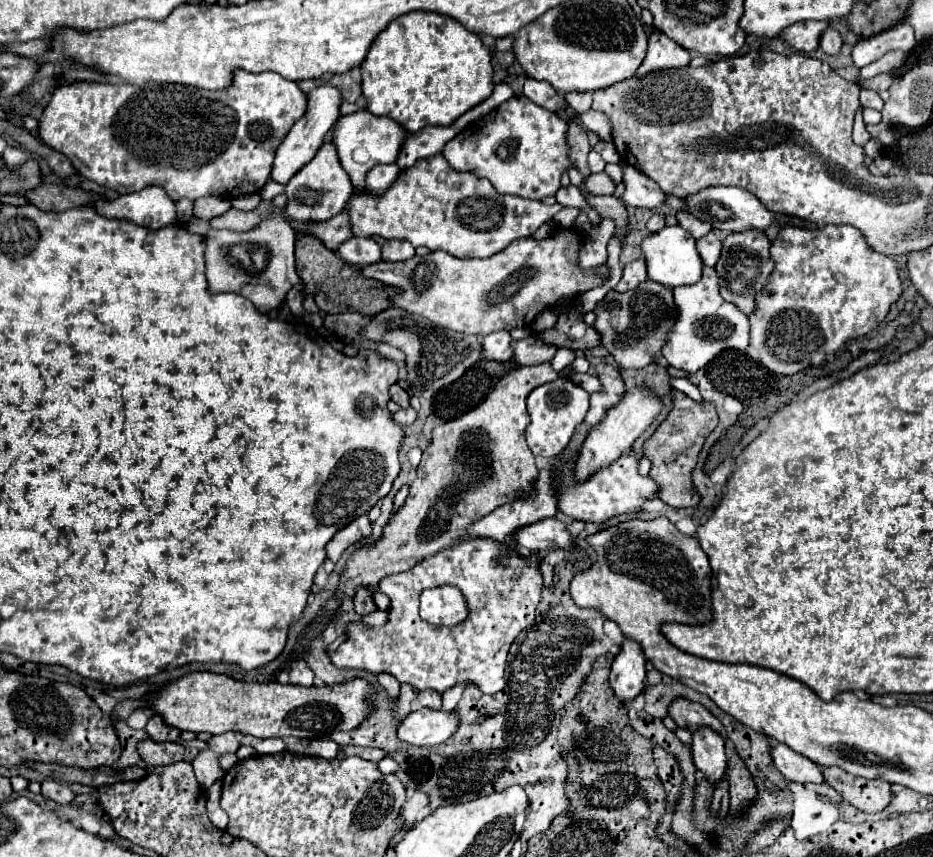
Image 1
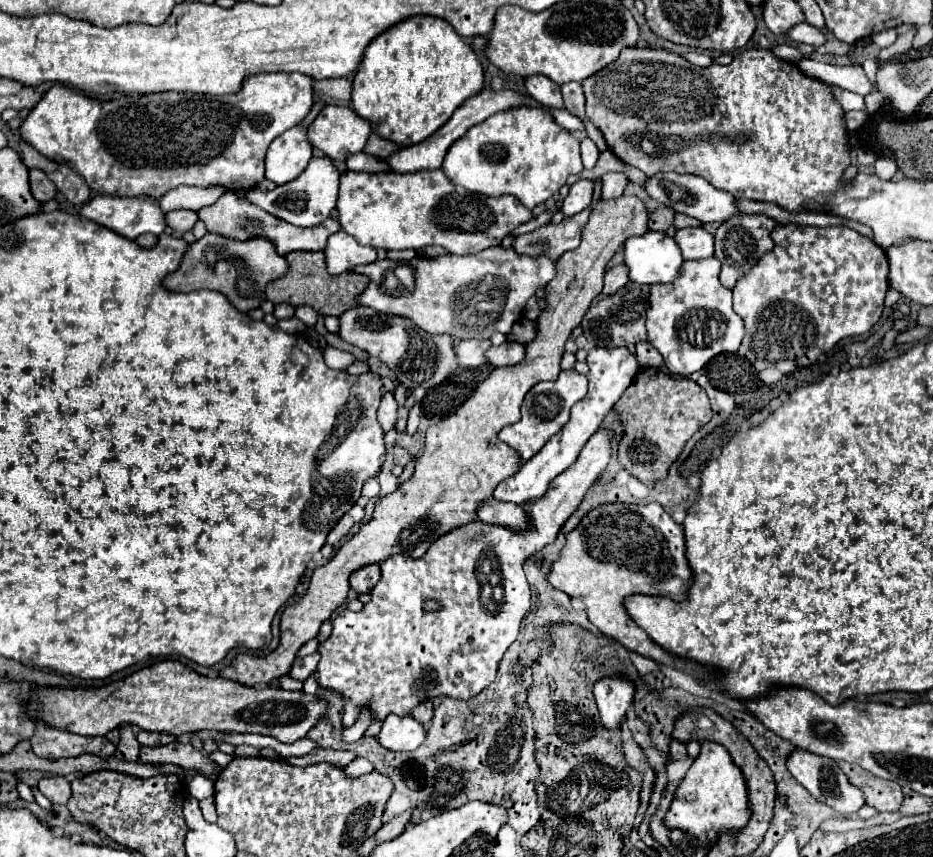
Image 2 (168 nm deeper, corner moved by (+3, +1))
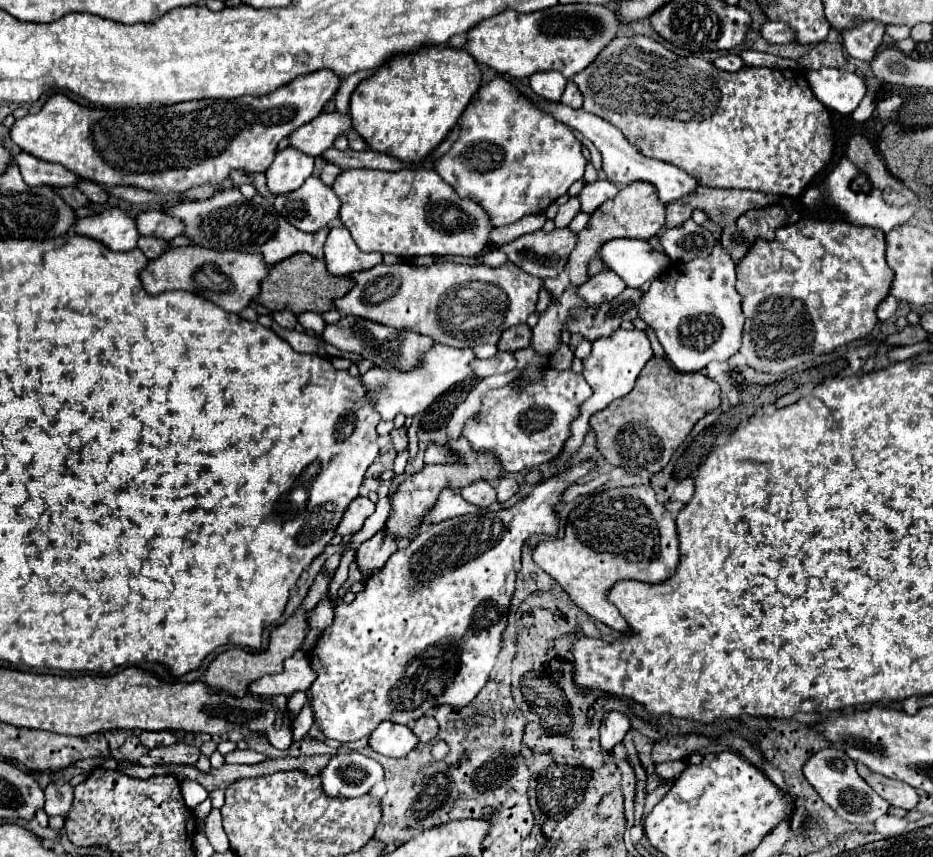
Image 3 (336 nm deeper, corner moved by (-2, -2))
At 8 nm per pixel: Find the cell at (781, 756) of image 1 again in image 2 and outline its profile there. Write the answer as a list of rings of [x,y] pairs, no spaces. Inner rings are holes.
[[[796,749],[796,751],[788,757],[786,767],[788,767],[788,771],[792,773],[792,777],[808,789],[808,793],[810,793],[812,797],[816,797],[818,801],[826,803],[828,807],[832,807],[836,813],[840,813],[840,815],[844,815],[844,817],[854,815],[860,807],[866,805],[864,793],[862,793],[858,787],[850,785],[850,779],[842,773],[840,765],[838,765],[834,759],[818,757],[816,753]]]

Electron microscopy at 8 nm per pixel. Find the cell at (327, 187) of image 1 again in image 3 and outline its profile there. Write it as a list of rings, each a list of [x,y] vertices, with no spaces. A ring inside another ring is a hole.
[[[315,176],[307,178],[301,188],[275,198],[275,210],[303,232],[317,232],[329,226],[339,216],[339,208],[339,196]]]

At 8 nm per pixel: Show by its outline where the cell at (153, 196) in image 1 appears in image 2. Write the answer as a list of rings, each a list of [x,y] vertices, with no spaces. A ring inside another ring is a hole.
[[[94,195],[88,203],[82,205],[80,209],[80,217],[90,219],[126,239],[136,239],[142,233],[154,233],[160,235],[166,229],[166,221],[164,221],[164,213],[158,207],[158,203],[154,199],[148,197],[110,197],[110,195]]]

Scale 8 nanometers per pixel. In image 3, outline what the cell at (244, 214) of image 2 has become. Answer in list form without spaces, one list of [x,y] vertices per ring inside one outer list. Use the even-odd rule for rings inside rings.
[[[229,188],[225,192],[213,194],[207,200],[195,200],[195,202],[181,202],[167,210],[167,214],[177,216],[185,220],[185,236],[193,240],[193,244],[199,244],[203,248],[215,248],[215,250],[237,250],[237,252],[261,252],[265,262],[269,266],[297,254],[307,252],[315,258],[323,258],[323,244],[327,240],[329,228],[323,228],[319,232],[307,234],[297,228],[293,228],[271,204],[271,200],[263,196],[253,196],[251,200],[245,200],[237,188]]]

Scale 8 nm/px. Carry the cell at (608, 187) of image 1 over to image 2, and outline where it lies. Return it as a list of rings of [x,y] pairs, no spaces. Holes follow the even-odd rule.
[[[578,179],[572,187],[568,197],[562,203],[562,213],[564,217],[572,217],[576,213],[580,213],[582,209],[586,209],[592,201],[592,193],[594,193],[594,183],[588,179]]]

